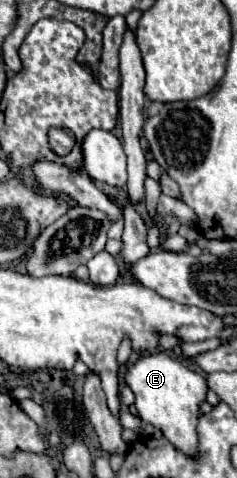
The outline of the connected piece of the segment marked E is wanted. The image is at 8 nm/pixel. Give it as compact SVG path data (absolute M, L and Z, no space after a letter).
M153 352L147 356L139 356L125 370L125 384L135 394L137 414L143 422L159 428L169 442L173 442L179 450L193 454L197 450L197 422L199 422L199 404L205 402L207 382L205 378L183 364L183 360L171 356L169 352Z

